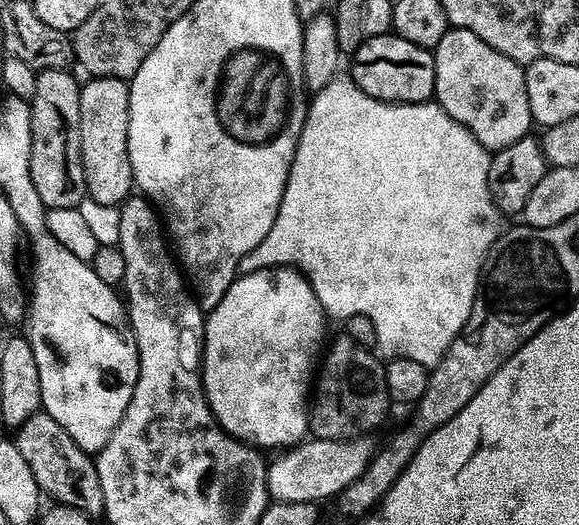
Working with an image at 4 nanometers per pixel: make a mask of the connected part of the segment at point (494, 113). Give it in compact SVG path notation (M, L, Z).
M449 27L432 57L436 75L435 103L446 110L454 122L466 126L483 148L500 152L533 131L524 68L506 58L506 54L494 50L494 46L486 46L486 42L482 42L478 34L470 34L470 30Z

